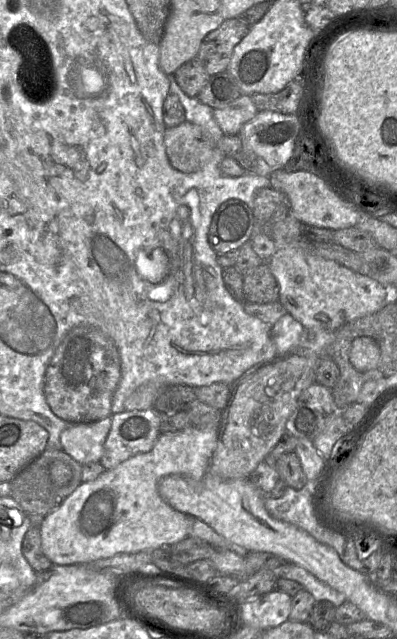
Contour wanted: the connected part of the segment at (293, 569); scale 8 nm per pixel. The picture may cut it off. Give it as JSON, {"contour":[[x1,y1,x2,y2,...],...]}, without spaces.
{"contour":[[290,564,287,567,287,570,283,573,283,578,300,583,305,590,313,595,315,601,329,601,335,607,340,606,346,601,345,596,341,592,295,564]]}

